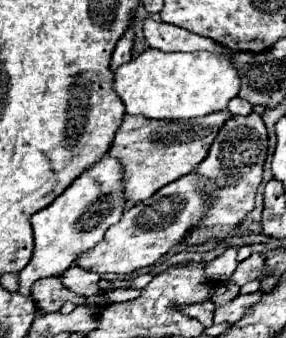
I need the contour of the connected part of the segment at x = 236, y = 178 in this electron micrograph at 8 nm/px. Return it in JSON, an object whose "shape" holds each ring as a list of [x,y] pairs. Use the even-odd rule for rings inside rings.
{"shape":[[[251,112],[249,116],[233,116],[223,124],[223,128],[219,128],[209,148],[209,154],[195,168],[197,174],[207,176],[211,182],[211,188],[207,186],[205,192],[213,192],[217,198],[209,208],[207,216],[195,228],[189,230],[185,238],[187,244],[203,244],[229,236],[231,230],[243,222],[247,212],[253,210],[255,192],[259,182],[263,180],[265,156],[267,156],[267,130],[257,112]],[[199,228],[211,228],[211,230],[199,230]]]}

